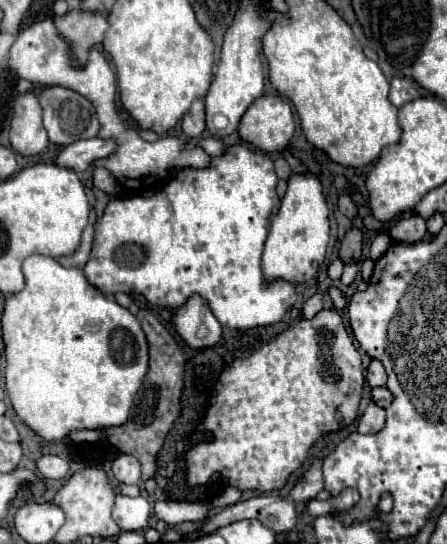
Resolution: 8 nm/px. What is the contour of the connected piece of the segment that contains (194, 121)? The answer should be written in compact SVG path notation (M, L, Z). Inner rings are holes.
M201 99L193 101L191 109L181 121L181 127L189 139L199 139L205 133L205 103Z

